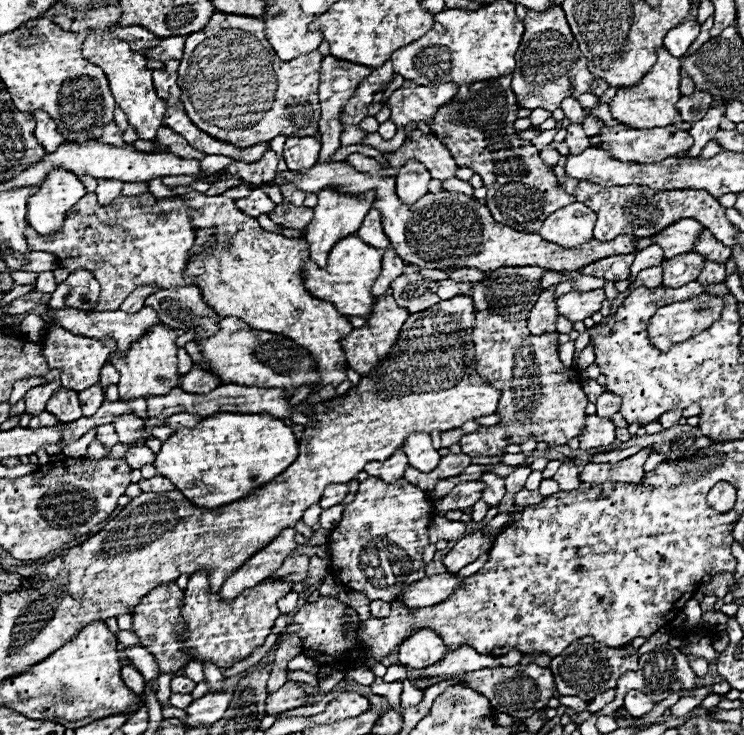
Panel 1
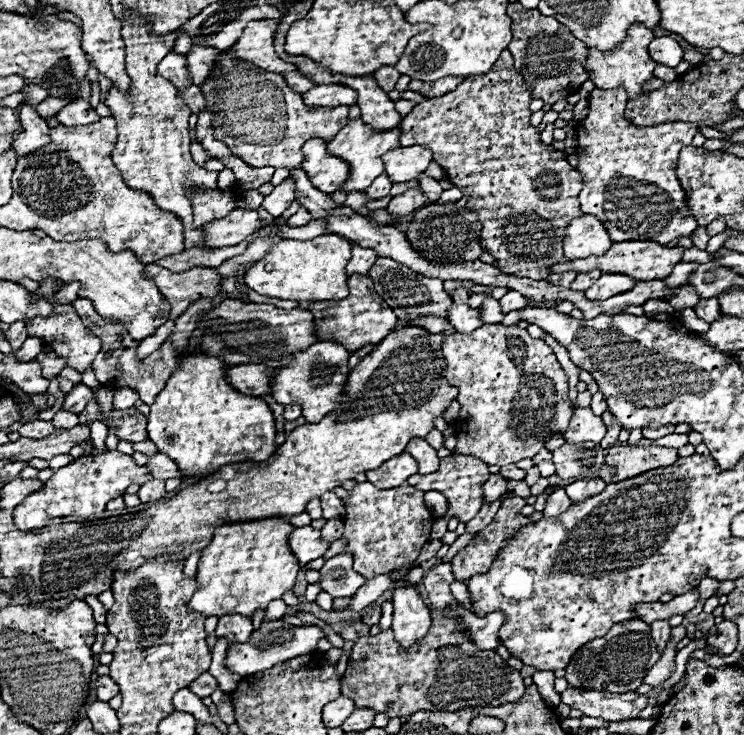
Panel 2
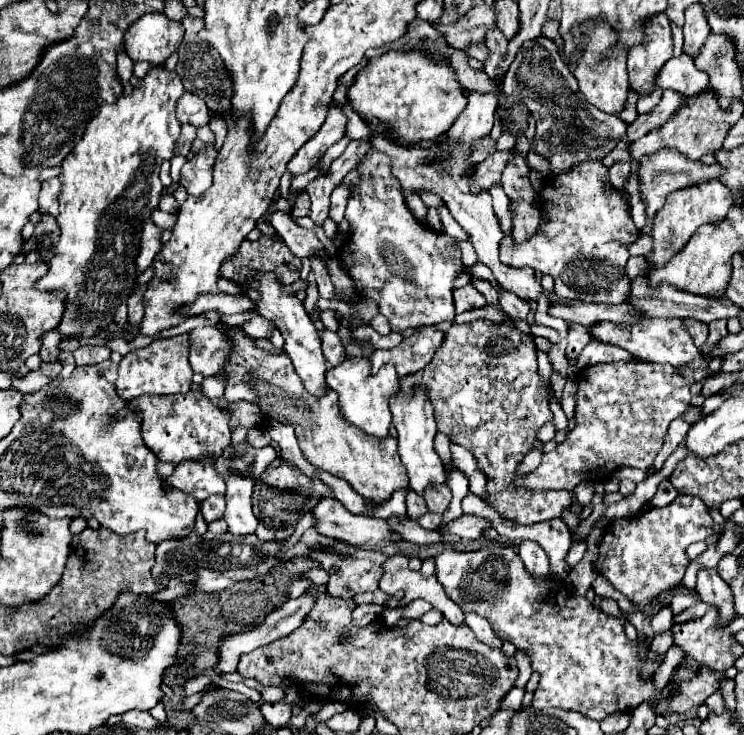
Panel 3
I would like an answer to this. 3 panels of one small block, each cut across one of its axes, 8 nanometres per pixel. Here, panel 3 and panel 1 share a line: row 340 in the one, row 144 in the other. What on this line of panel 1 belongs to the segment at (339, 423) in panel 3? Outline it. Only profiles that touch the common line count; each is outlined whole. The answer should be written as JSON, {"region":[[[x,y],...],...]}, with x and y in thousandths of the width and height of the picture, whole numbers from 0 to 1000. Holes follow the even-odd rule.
{"region":[[[290,16],[269,41],[250,49],[247,79],[239,93],[239,117],[245,120],[245,141],[255,163],[277,182],[309,193],[323,201],[347,193],[363,193],[371,185],[422,185],[427,180],[427,93],[433,76],[422,68],[390,84],[376,84],[355,49],[355,27],[336,22],[309,22]]]}

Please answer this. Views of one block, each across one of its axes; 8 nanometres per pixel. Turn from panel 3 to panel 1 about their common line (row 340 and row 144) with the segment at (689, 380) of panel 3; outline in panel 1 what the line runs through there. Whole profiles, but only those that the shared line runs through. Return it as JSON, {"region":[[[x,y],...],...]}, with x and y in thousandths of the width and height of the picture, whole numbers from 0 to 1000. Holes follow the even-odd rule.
{"region":[[[815,171],[804,182],[809,188],[806,199],[815,201],[823,212],[831,212],[831,218],[841,220],[858,220],[858,223],[884,223],[901,212],[906,215],[925,215],[925,201],[930,199],[930,185],[922,177],[914,177],[909,171],[901,174],[879,174],[874,180],[863,180],[847,171],[833,171],[817,177]]]}

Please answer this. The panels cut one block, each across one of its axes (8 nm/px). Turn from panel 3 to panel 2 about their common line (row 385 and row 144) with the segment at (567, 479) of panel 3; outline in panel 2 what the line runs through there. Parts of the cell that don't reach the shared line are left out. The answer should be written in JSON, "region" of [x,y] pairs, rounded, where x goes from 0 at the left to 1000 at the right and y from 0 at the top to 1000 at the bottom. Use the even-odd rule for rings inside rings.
{"region":[[[798,120],[798,125],[790,133],[793,150],[790,158],[774,171],[777,182],[777,226],[774,231],[782,237],[782,261],[780,261],[780,280],[785,291],[804,294],[809,305],[815,305],[815,313],[820,318],[820,327],[879,327],[884,332],[898,332],[906,324],[927,321],[938,305],[933,294],[927,294],[927,280],[922,272],[922,261],[917,259],[911,242],[909,242],[909,218],[917,204],[917,199],[927,196],[933,182],[938,180],[935,169],[927,166],[895,166],[887,171],[871,171],[858,174],[839,163],[839,147],[841,147],[841,125],[836,120],[831,122],[809,122]],[[858,248],[866,250],[882,250],[884,261],[871,256],[868,264],[858,264]]]}

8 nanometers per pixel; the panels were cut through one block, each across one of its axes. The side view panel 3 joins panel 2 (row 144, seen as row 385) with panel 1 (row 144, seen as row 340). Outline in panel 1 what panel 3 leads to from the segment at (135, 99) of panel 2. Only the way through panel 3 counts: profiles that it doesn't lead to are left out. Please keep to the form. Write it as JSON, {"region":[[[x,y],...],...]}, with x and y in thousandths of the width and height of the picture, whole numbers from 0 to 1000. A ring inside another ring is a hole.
{"region":[[[212,174],[212,185],[207,190],[207,204],[210,207],[231,207],[237,212],[245,212],[250,218],[272,218],[277,214],[273,207],[261,204],[242,182],[237,182],[228,174]]]}

